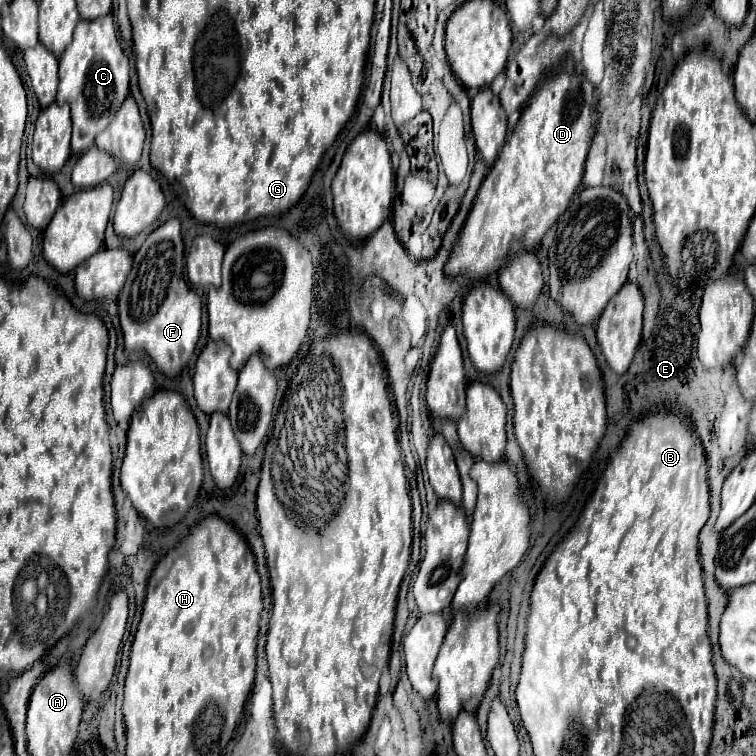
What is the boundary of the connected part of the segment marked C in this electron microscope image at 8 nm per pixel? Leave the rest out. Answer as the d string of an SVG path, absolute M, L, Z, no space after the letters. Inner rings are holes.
M112 13L94 21L78 21L70 47L60 55L58 103L70 103L72 109L72 151L82 153L94 137L114 119L118 107L128 95L128 55L122 49L118 27Z

